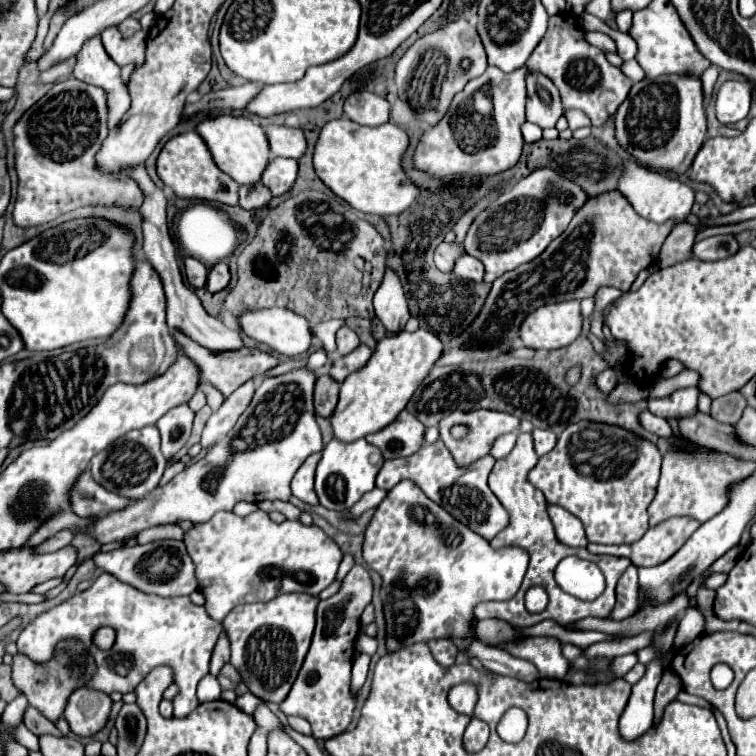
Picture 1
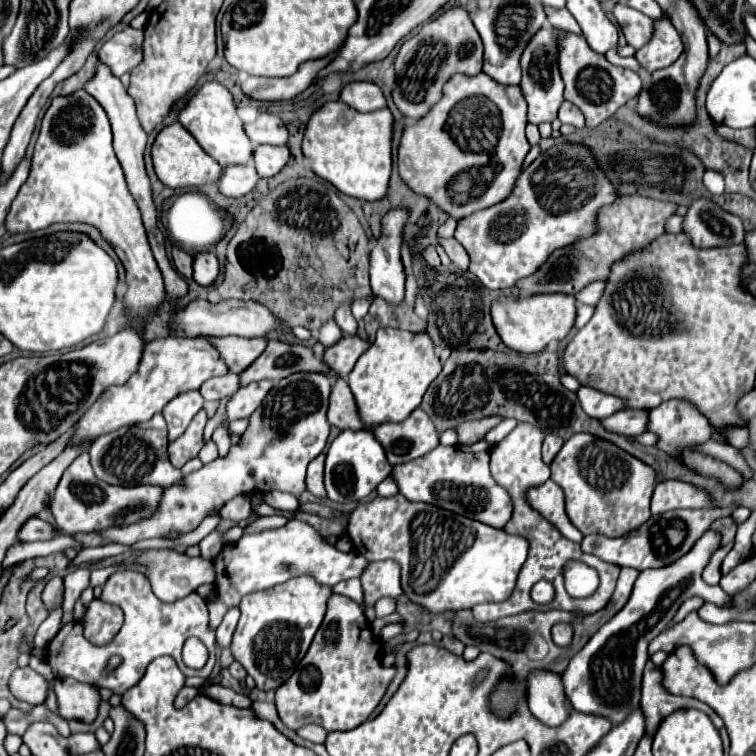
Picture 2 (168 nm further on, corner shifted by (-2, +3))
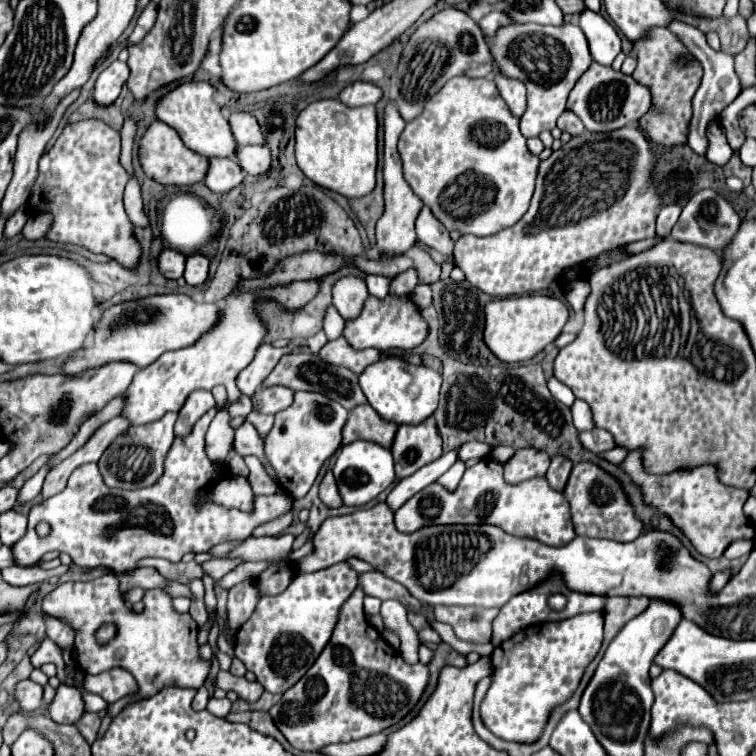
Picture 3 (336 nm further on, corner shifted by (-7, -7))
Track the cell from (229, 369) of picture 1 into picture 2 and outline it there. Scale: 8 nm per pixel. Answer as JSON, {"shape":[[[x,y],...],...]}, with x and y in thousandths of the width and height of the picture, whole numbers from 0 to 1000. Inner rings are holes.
{"shape":[[[357,450],[349,468],[339,474],[336,481],[331,481],[317,500],[317,511],[325,511],[339,503],[370,503],[378,500],[389,492],[429,492],[434,495],[437,489],[426,476],[421,476],[410,460],[397,458],[397,455],[378,455],[370,450]]]}

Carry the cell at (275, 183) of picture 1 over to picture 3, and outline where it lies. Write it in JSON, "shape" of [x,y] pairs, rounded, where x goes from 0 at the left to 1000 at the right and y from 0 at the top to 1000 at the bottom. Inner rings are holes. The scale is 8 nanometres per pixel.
{"shape":[[[313,193],[311,209],[316,212],[316,220],[335,233],[351,230],[358,220],[358,204],[353,193]]]}

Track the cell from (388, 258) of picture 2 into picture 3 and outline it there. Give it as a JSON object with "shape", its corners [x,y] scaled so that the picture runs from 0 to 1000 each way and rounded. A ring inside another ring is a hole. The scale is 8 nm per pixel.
{"shape":[[[515,135],[509,140],[507,148],[507,259],[509,259],[509,280],[499,294],[499,323],[501,323],[501,333],[504,336],[533,336],[536,331],[541,331],[549,317],[549,288],[560,272],[560,267],[544,254],[544,246],[536,241],[533,228],[530,228],[530,209],[525,201],[525,185],[530,180],[536,169],[536,159],[528,153],[525,143],[520,140],[520,135]]]}

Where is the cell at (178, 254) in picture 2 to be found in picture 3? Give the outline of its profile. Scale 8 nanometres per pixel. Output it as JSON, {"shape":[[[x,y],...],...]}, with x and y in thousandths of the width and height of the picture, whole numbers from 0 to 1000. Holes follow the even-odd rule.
{"shape":[[[218,328],[208,341],[208,352],[218,368],[237,370],[242,365],[242,357],[245,357],[245,339],[239,333]]]}

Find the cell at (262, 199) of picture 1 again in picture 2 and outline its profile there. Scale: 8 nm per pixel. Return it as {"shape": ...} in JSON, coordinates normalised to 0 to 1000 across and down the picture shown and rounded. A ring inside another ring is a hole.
{"shape":[[[328,217],[328,220],[304,220],[304,222],[296,225],[288,249],[296,259],[320,262],[320,259],[331,257],[339,249],[341,238],[344,238],[341,228],[336,225],[333,217]]]}

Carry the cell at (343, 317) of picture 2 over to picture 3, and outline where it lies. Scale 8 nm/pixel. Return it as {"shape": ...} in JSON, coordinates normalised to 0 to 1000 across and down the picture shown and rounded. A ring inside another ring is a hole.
{"shape":[[[451,365],[440,376],[438,389],[440,389],[440,405],[456,423],[472,421],[480,407],[480,397],[488,392],[480,365]]]}

